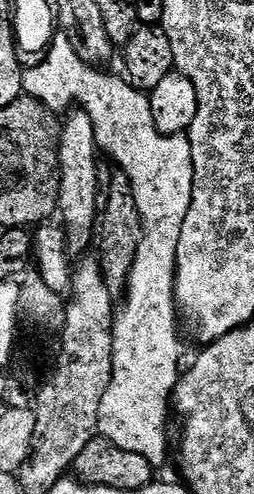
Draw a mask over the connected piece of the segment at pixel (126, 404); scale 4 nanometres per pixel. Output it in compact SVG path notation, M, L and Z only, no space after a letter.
M56 32L41 64L28 66L23 72L23 92L34 97L47 109L63 113L72 108L75 102L90 117L93 123L96 146L103 149L116 161L118 168L129 179L133 187L133 199L137 199L137 211L141 211L143 238L141 247L137 247L137 259L131 268L127 280L127 314L116 316L113 331L113 371L105 399L101 399L98 436L125 451L134 451L137 455L149 459L149 463L162 467L167 461L167 404L173 401L175 385L180 379L179 369L179 333L175 330L177 306L175 303L175 264L177 263L177 243L181 239L181 223L189 211L193 195L193 155L191 154L190 136L157 131L153 123L150 96L142 89L135 89L130 81L122 76L105 72L105 69L88 64L70 41L65 32Z

